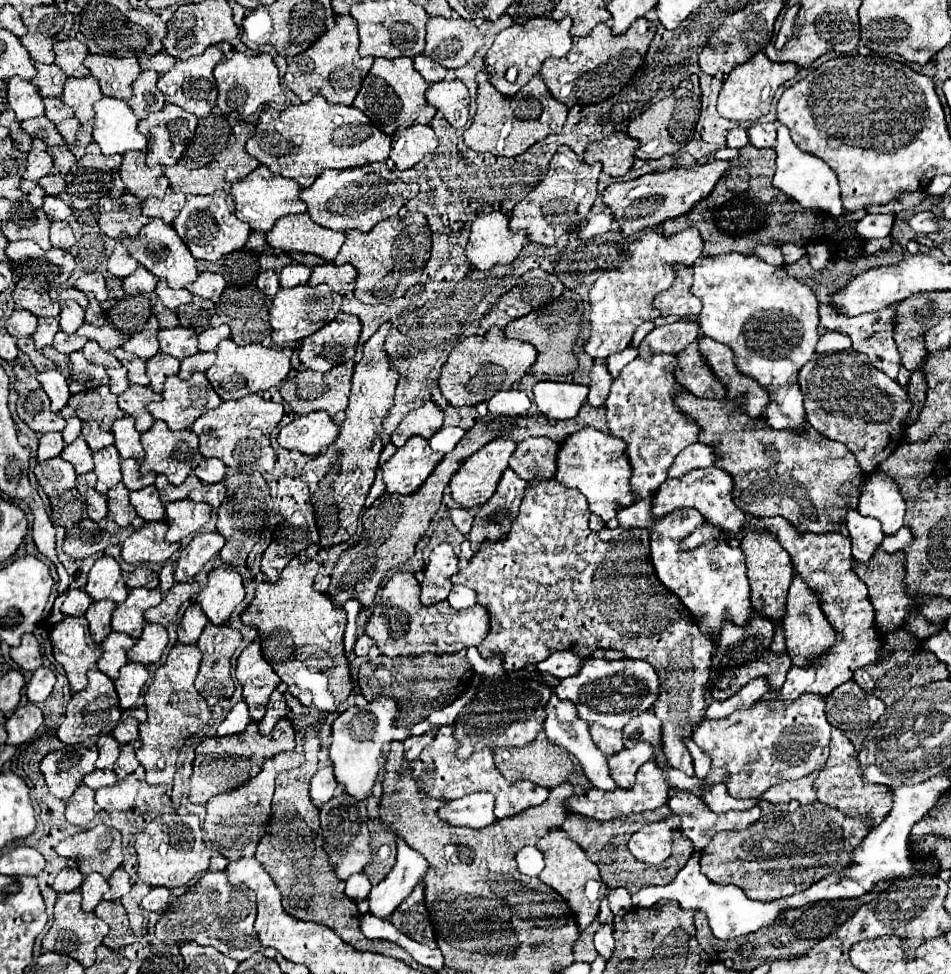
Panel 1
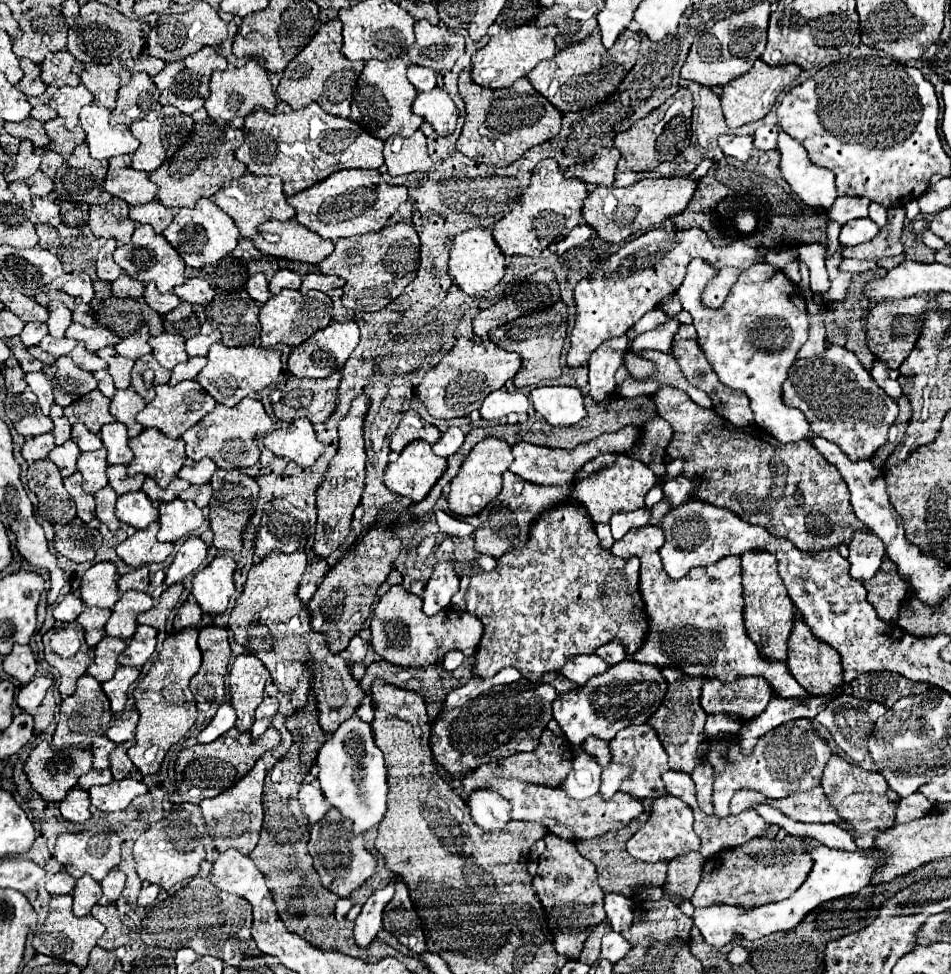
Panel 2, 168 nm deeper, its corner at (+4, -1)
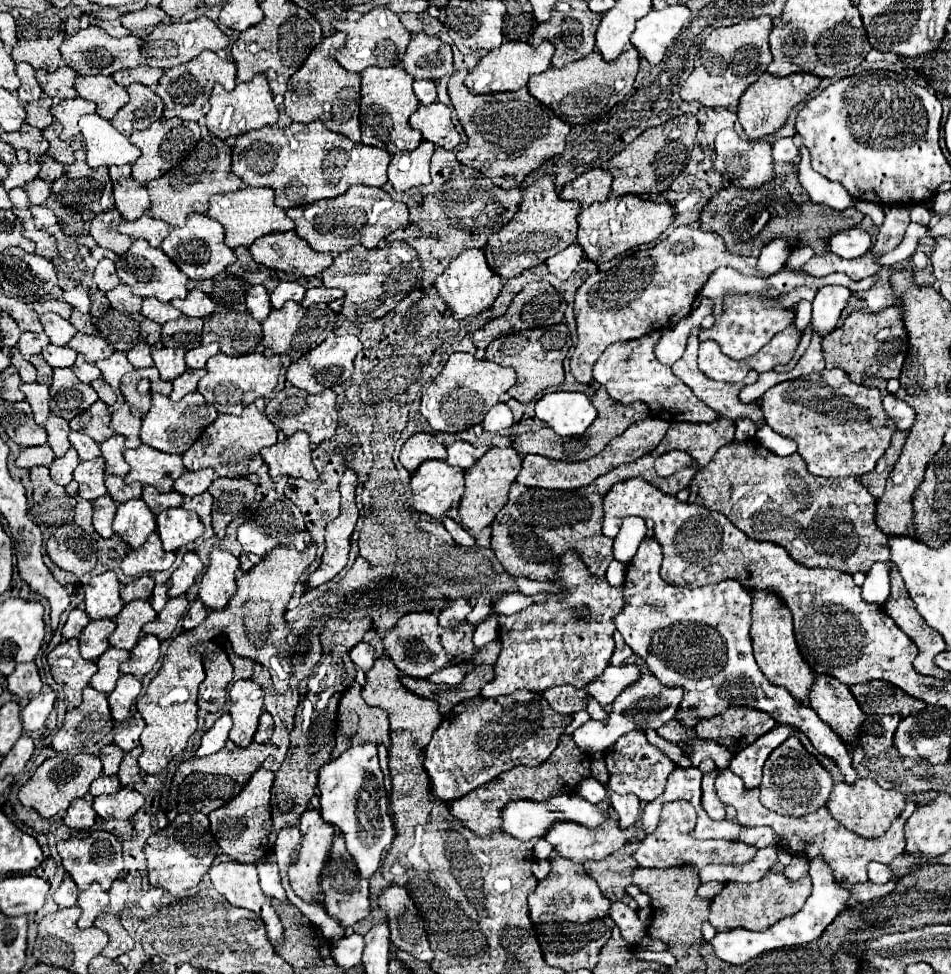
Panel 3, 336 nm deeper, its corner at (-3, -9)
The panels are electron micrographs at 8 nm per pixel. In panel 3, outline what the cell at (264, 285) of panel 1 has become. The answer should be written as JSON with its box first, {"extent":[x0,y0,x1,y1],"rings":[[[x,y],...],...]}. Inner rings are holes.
{"extent":[246,286,272,322],"rings":[[[252,286],[252,288],[248,290],[248,294],[246,294],[246,308],[248,308],[248,312],[250,312],[258,322],[262,322],[262,320],[270,314],[272,306],[270,306],[268,292],[266,292],[264,286]]]}

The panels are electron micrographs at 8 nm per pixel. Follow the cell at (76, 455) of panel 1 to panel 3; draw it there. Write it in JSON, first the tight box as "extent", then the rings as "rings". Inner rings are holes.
{"extent":[50,448,80,486],"rings":[[[70,448],[62,458],[56,458],[52,464],[50,464],[50,476],[54,482],[66,486],[70,480],[72,480],[72,472],[74,468],[80,464],[80,458],[76,454],[74,448]]]}

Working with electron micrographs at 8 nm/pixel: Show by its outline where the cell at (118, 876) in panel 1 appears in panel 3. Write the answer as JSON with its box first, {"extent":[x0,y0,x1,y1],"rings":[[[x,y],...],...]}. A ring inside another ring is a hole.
{"extent":[106,880,128,914],"rings":[[[116,880],[112,884],[112,888],[108,890],[110,894],[110,904],[106,906],[106,912],[112,912],[112,914],[120,914],[126,906],[126,898],[128,898],[128,884],[124,880]]]}

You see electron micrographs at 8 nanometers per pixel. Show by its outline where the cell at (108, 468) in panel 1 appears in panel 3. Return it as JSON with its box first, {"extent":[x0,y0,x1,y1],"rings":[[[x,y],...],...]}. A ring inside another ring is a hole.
{"extent":[74,458,106,500],"rings":[[[94,458],[88,462],[80,462],[74,470],[74,480],[80,484],[78,494],[86,500],[96,500],[98,496],[106,494],[104,486],[104,458]]]}

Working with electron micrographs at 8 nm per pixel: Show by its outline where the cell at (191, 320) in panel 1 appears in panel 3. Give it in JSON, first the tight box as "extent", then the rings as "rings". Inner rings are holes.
{"extent":[160,316,204,350],"rings":[[[180,316],[162,326],[160,342],[162,346],[170,346],[170,348],[182,348],[182,350],[196,348],[200,344],[202,324],[204,324],[202,318]]]}

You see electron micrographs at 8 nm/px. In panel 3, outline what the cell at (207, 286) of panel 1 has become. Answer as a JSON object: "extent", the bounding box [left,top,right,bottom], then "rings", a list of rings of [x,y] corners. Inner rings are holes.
{"extent":[170,290,214,318],"rings":[[[200,290],[188,292],[188,296],[184,300],[174,298],[170,304],[174,308],[178,308],[184,316],[192,316],[192,318],[206,318],[214,312],[214,302],[210,300],[208,294],[204,294]]]}

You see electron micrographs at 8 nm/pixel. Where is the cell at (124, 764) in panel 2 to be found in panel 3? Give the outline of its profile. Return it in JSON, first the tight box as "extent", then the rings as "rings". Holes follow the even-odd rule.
{"extent":[118,746,142,786],"rings":[[[136,746],[134,750],[126,752],[122,764],[120,764],[120,772],[118,772],[118,778],[124,786],[130,786],[130,784],[136,784],[142,780],[142,772],[138,768],[138,756],[142,754],[142,746]]]}

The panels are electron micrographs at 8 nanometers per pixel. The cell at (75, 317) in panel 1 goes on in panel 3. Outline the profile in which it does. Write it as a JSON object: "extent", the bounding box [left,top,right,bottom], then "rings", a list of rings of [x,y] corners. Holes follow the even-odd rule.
{"extent":[40,312,76,346],"rings":[[[48,312],[48,314],[42,314],[42,316],[40,316],[40,322],[42,322],[42,326],[44,326],[46,336],[48,336],[50,342],[56,344],[56,346],[68,344],[70,338],[76,334],[76,328],[74,328],[68,320],[64,320],[62,316],[58,316],[58,314],[50,314],[50,312]]]}

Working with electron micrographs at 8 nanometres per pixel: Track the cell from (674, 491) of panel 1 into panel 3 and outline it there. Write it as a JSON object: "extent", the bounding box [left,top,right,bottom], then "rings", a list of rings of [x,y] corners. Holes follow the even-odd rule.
{"extent":[614,516,646,564],"rings":[[[626,516],[618,536],[614,538],[614,558],[622,564],[628,564],[634,558],[640,546],[640,540],[644,538],[646,538],[644,520],[638,516]]]}

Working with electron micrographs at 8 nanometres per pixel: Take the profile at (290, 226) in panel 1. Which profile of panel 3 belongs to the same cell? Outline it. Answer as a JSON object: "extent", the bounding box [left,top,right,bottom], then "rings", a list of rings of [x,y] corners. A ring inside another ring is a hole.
{"extent":[250,232,332,278],"rings":[[[274,232],[258,238],[250,248],[252,258],[270,268],[296,274],[298,278],[310,278],[320,270],[332,266],[330,254],[314,252],[296,232]]]}

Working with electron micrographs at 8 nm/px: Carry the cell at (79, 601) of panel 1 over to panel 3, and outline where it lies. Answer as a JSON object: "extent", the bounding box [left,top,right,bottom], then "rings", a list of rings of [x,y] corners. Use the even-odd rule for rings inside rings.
{"extent":[62,608,90,640],"rings":[[[74,608],[74,610],[70,612],[70,616],[68,616],[64,628],[62,628],[62,636],[64,636],[66,640],[70,640],[70,638],[78,638],[80,632],[84,630],[84,626],[86,626],[88,622],[90,622],[90,618],[84,614],[84,610]]]}

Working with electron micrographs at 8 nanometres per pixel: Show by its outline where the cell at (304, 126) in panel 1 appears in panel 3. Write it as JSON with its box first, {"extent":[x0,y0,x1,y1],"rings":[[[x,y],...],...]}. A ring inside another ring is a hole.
{"extent":[232,120,390,210],"rings":[[[320,120],[290,124],[288,128],[258,128],[236,138],[232,146],[232,172],[252,188],[272,188],[278,208],[288,210],[324,198],[336,198],[354,184],[384,186],[390,154],[366,144],[354,144],[342,134],[330,132]]]}

